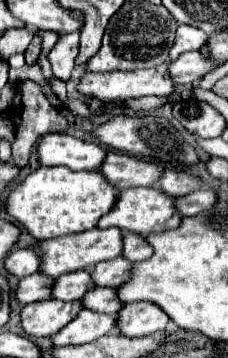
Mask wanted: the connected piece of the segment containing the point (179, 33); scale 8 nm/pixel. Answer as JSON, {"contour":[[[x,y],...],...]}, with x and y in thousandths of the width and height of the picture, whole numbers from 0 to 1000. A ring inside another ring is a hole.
{"contour":[[[798,67],[772,84],[772,117],[746,134],[746,162],[772,168],[772,156],[789,156],[807,145],[833,145],[833,140],[868,140],[895,123],[912,123],[912,95],[904,89],[877,89],[877,78],[842,78],[842,73]]]}

